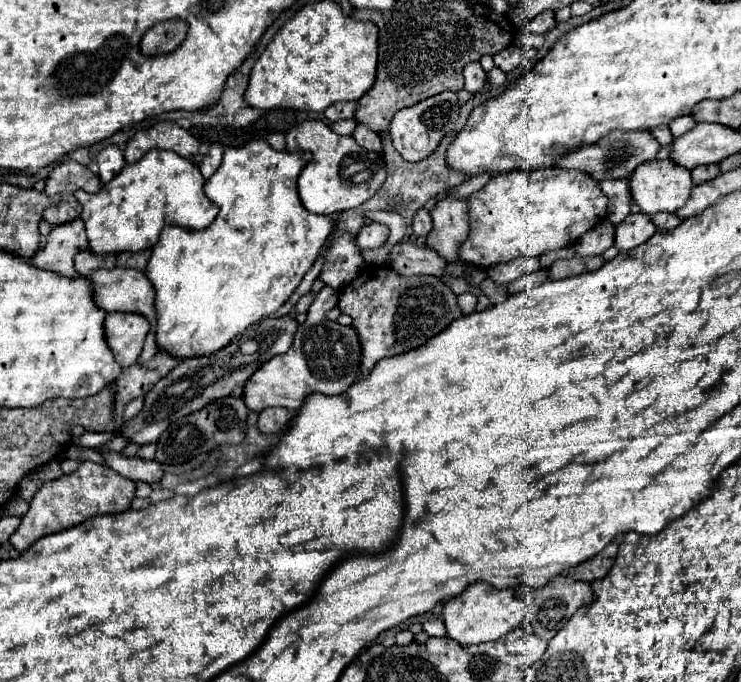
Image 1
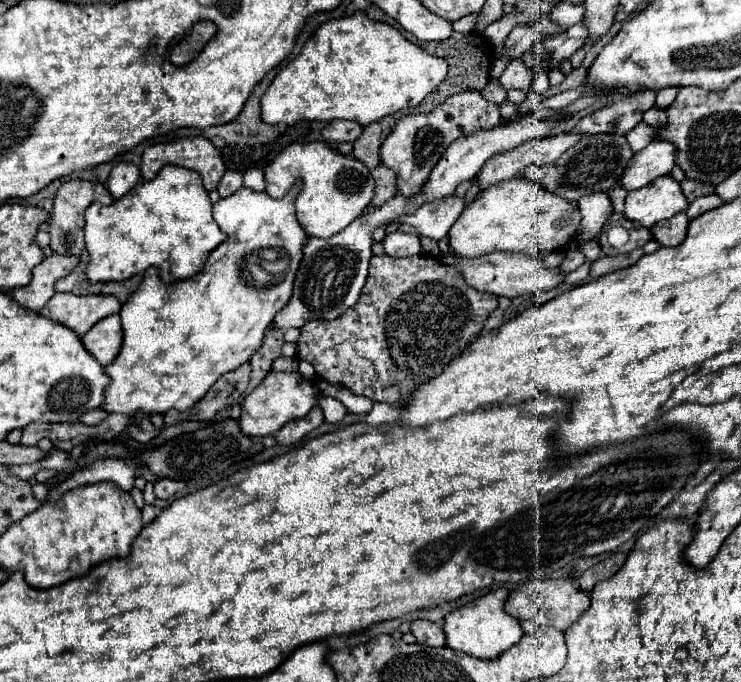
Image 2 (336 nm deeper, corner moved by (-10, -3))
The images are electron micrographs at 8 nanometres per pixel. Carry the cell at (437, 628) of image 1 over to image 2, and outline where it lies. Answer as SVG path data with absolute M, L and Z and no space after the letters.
M418 619L412 623L412 633L420 645L430 645L430 647L446 645L446 633L440 623Z

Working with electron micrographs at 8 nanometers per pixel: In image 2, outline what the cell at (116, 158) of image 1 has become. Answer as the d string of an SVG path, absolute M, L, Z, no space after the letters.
M118 163L118 165L114 165L114 169L108 177L108 191L112 193L114 199L120 199L138 181L140 181L140 171L134 163Z

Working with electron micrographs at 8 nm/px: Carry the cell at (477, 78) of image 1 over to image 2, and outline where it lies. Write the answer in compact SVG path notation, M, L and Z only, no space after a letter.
M490 79L488 85L486 85L480 93L482 93L482 97L484 97L486 101L496 103L496 105L500 105L500 103L506 99L506 89L500 85L498 79Z

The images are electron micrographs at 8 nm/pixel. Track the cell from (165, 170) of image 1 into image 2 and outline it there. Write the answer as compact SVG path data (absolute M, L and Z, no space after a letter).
M166 165L152 181L140 181L112 205L92 203L86 209L84 233L90 253L86 277L92 283L122 281L144 273L150 265L156 265L168 283L192 277L202 269L206 253L226 239L212 217L212 203L200 175L176 165Z

